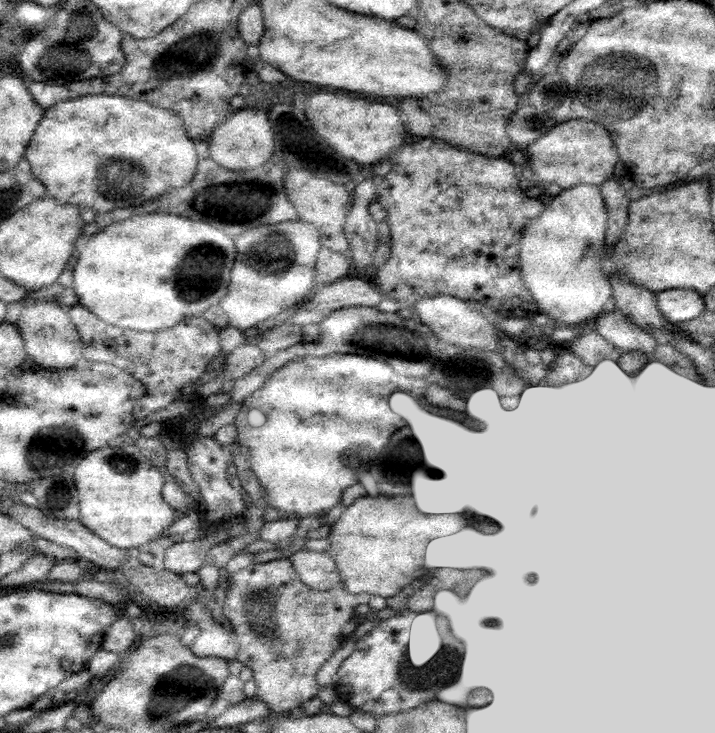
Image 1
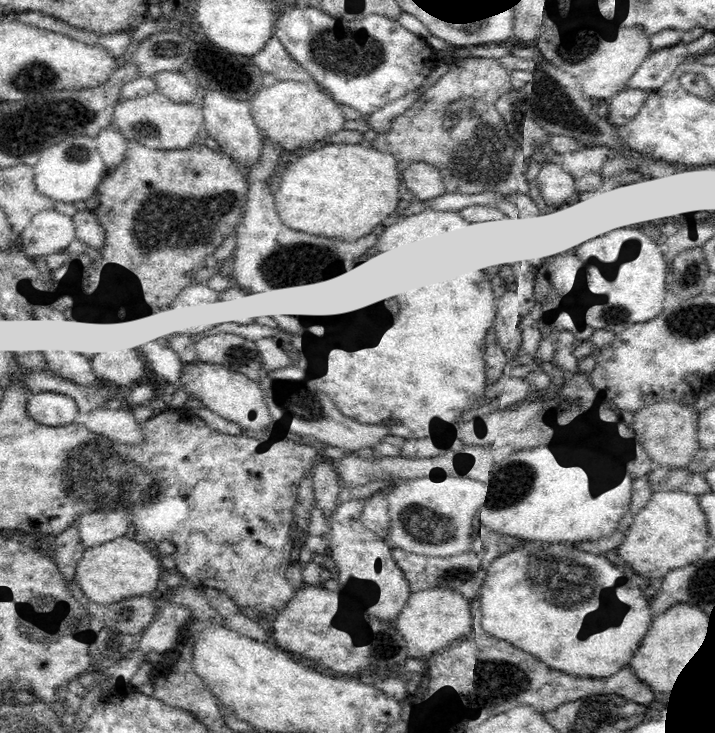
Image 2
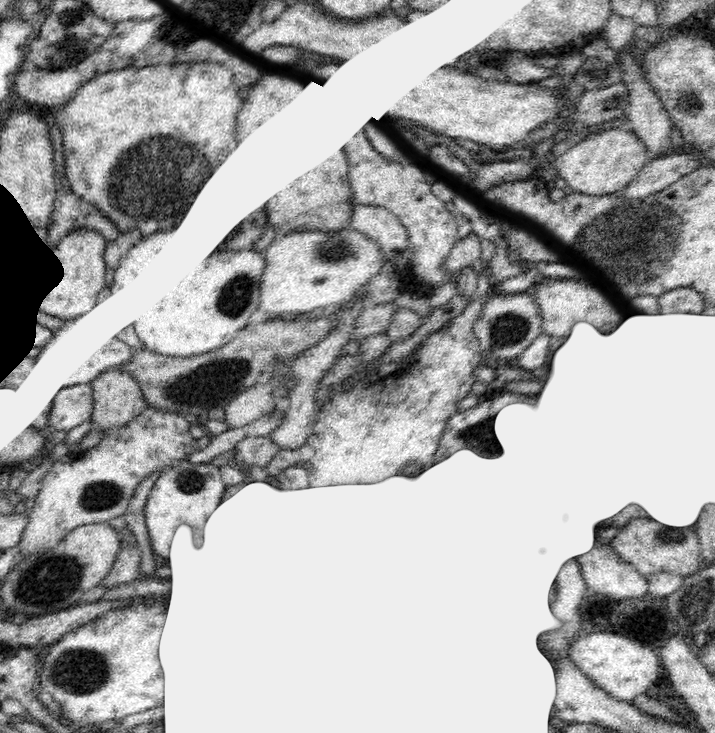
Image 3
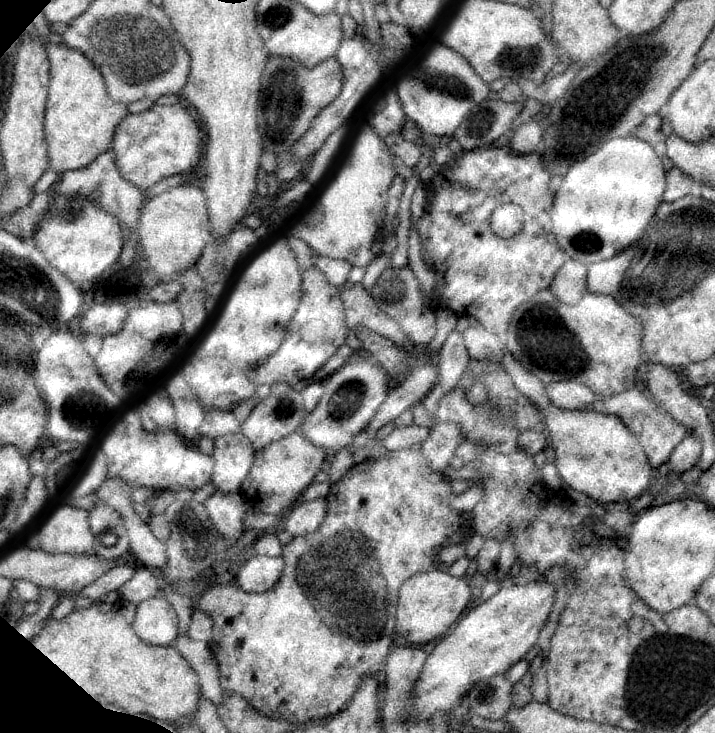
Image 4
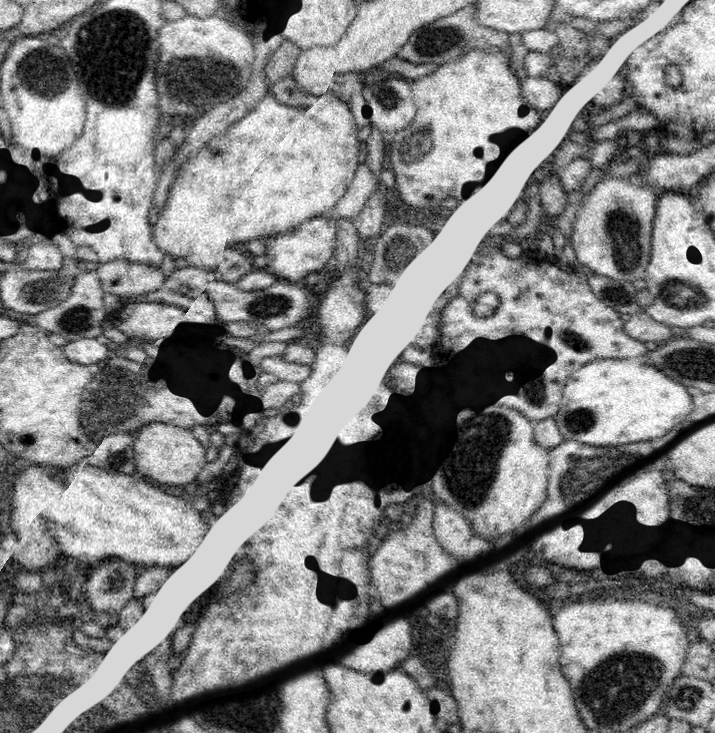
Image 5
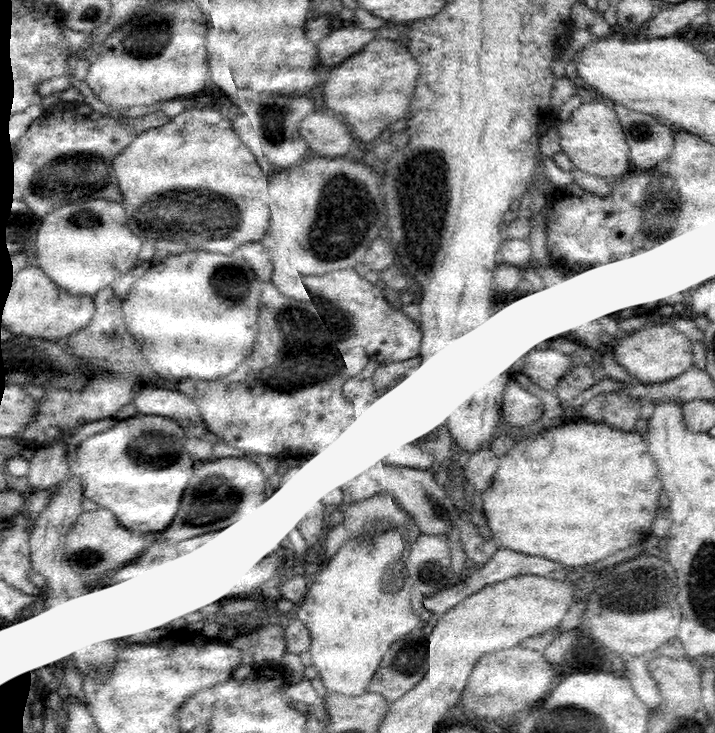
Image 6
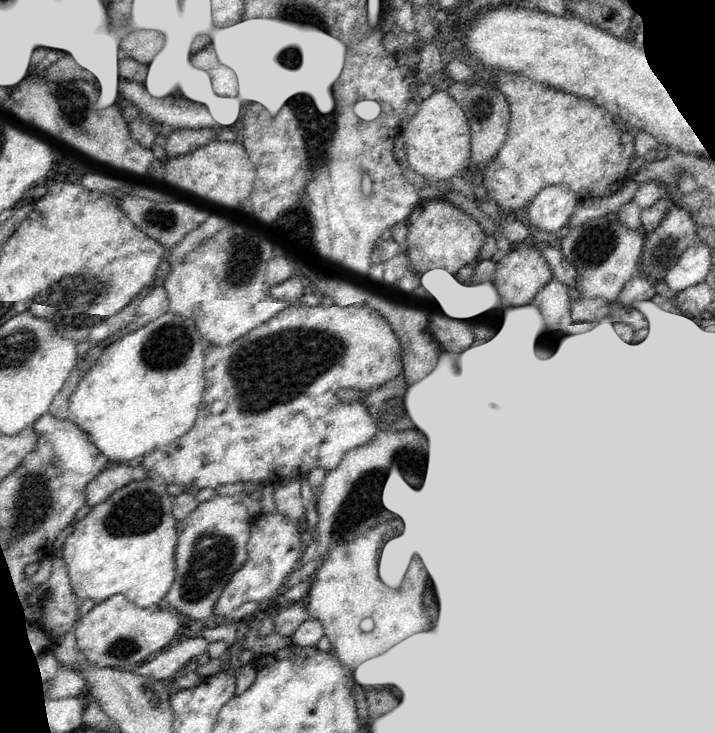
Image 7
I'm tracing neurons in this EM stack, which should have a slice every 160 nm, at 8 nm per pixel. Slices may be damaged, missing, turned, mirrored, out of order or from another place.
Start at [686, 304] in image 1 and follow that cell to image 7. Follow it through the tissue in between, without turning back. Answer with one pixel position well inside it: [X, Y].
[553, 208]

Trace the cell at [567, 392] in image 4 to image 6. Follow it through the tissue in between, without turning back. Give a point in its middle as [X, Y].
[326, 136]

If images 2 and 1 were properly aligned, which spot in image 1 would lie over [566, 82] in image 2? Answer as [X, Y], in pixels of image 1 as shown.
[195, 650]

